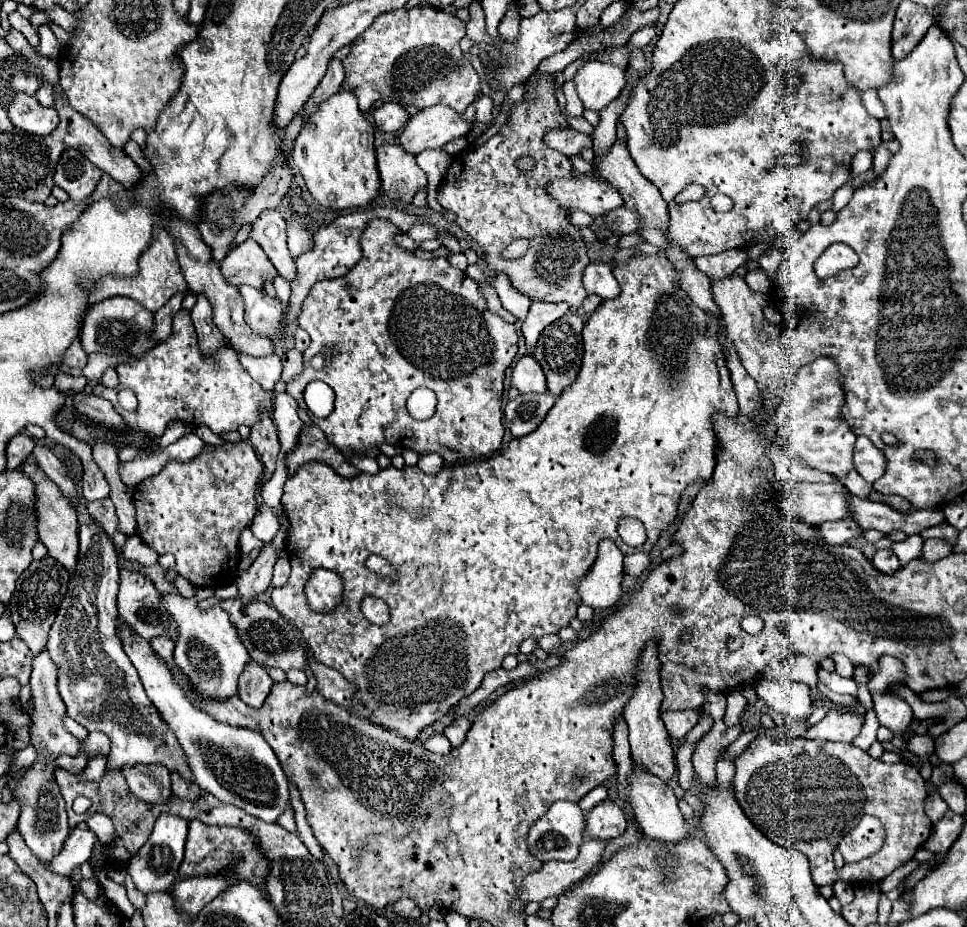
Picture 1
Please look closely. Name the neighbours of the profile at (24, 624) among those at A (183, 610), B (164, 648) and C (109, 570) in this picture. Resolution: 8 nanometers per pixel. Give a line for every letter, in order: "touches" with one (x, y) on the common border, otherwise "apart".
A: apart
B: apart
C: touches (57, 611)

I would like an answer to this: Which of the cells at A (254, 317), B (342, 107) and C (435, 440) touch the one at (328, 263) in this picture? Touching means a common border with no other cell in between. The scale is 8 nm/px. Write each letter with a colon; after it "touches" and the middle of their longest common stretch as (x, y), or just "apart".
A: touches (283, 317)
B: touches (356, 209)
C: touches (355, 263)

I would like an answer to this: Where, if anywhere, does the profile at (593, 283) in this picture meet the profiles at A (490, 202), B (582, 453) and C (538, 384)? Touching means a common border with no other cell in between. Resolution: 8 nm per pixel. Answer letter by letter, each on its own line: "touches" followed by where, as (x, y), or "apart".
A: touches (582, 279)
B: touches (618, 285)
C: apart

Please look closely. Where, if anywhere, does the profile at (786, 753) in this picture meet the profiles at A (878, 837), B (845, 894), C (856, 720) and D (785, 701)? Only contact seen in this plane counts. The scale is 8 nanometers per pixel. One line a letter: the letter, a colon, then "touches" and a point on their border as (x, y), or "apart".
A: touches (854, 827)
B: touches (844, 881)
C: touches (826, 740)
D: apart

